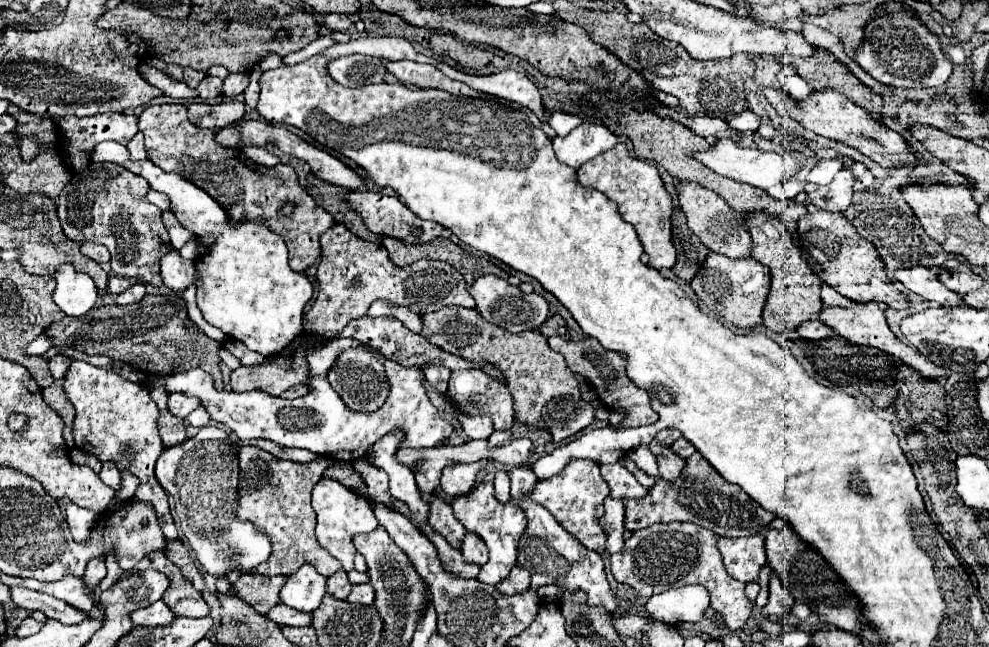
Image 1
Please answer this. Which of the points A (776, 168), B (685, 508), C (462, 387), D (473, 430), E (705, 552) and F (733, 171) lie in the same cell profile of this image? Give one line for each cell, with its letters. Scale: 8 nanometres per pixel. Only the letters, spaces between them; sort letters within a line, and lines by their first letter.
A F
B
C
D
E

